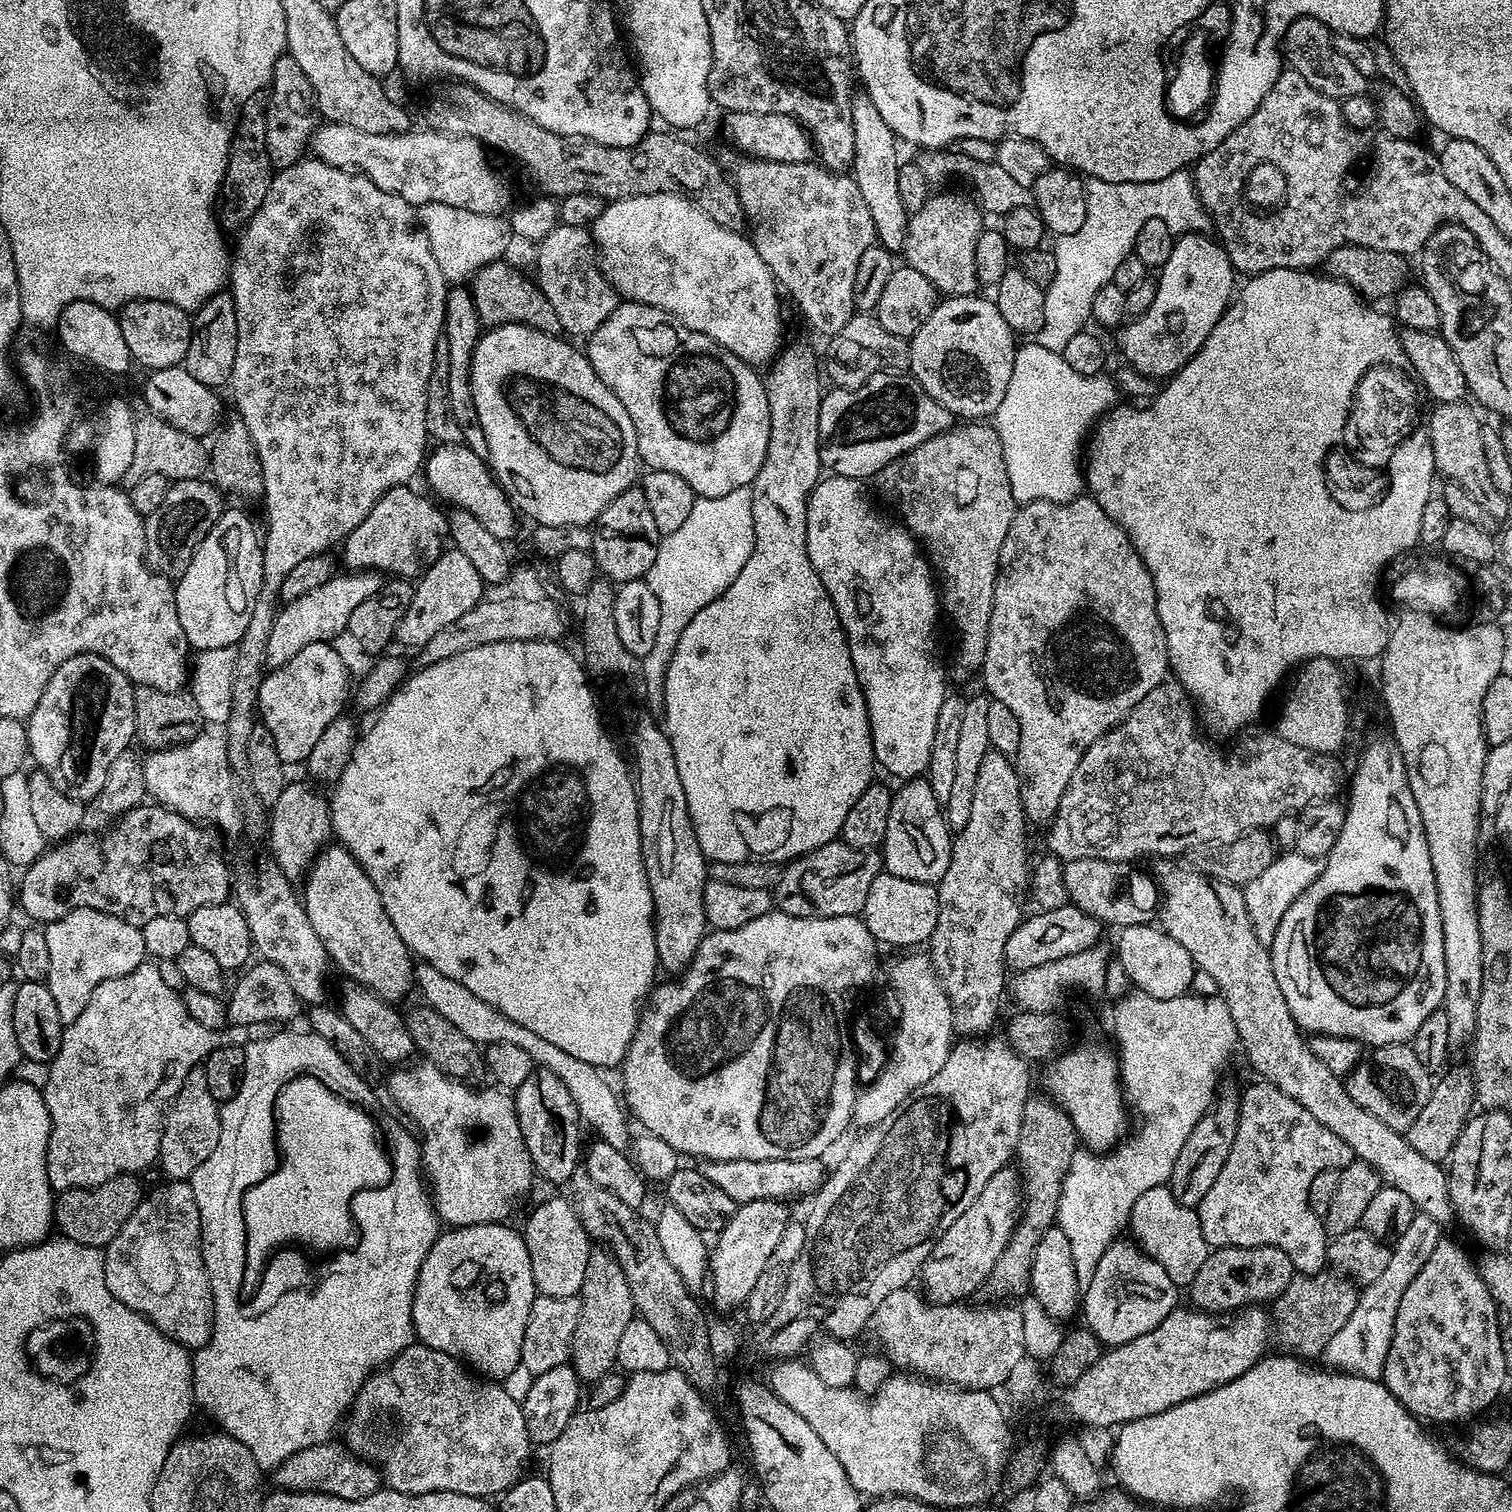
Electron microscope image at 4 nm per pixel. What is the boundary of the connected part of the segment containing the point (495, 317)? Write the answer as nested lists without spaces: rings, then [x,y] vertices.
[[[501,258],[492,264],[482,266],[476,271],[475,276],[470,280],[470,291],[474,298],[474,306],[478,310],[478,318],[481,325],[485,329],[497,328],[503,324],[521,324],[522,326],[530,326],[534,330],[538,330],[542,334],[550,334],[551,336],[560,336],[562,329],[558,322],[558,314],[554,310],[554,306],[550,306],[550,301],[546,299],[546,294],[542,294],[540,285],[535,279],[523,276],[518,269],[512,264],[507,264],[507,259]]]

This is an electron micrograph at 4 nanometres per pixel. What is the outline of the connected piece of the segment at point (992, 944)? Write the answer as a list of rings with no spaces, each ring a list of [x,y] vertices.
[[[989,750],[986,758],[982,758],[982,767],[978,769],[978,782],[974,784],[974,803],[970,810],[970,822],[962,826],[960,832],[955,833],[952,841],[952,857],[950,866],[946,866],[946,874],[942,874],[938,891],[940,893],[940,909],[938,910],[938,926],[934,926],[934,934],[930,941],[930,955],[932,965],[936,968],[936,974],[940,977],[940,984],[944,988],[944,993],[948,996],[948,1001],[952,1007],[952,1026],[961,1037],[976,1038],[984,1032],[996,1020],[996,1015],[1000,1012],[1000,999],[1006,996],[1006,965],[1004,962],[1004,951],[1006,942],[1010,934],[1020,925],[1022,913],[1020,913],[1020,903],[1026,900],[1026,893],[1030,888],[1030,859],[1028,860],[1028,831],[1030,825],[1024,819],[1024,807],[1022,806],[1022,794],[1020,793],[1020,775],[1016,772],[1016,765],[1009,757],[1001,752]]]

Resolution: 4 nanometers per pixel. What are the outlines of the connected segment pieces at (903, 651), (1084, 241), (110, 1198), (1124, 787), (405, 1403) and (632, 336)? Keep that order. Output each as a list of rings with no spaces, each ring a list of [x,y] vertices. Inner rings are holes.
[[[825,475],[808,496],[806,542],[808,543],[810,562],[814,566],[818,578],[822,578],[822,586],[826,586],[826,594],[830,594],[830,598],[834,602],[834,610],[838,610],[840,626],[848,639],[850,658],[854,662],[854,670],[858,674],[858,682],[862,686],[866,698],[868,721],[872,731],[872,745],[874,746],[877,765],[883,771],[885,768],[890,775],[900,776],[899,779],[905,781],[923,777],[928,771],[930,746],[934,746],[934,722],[938,722],[938,710],[942,710],[942,702],[949,691],[948,684],[944,681],[944,668],[940,665],[940,656],[935,652],[936,644],[932,641],[932,635],[936,632],[936,615],[938,617],[941,615],[942,608],[938,603],[938,588],[934,583],[933,569],[930,567],[916,537],[904,527],[903,523],[897,522],[895,519],[892,519],[893,521],[887,520],[882,513],[876,512],[875,506],[868,501],[868,496],[864,493],[864,487],[865,485],[858,480],[851,480],[845,476]]]
[[[1181,170],[1154,182],[1118,182],[1084,180],[1086,190],[1086,222],[1074,234],[1066,234],[1055,241],[1056,273],[1054,282],[1044,289],[1046,318],[1040,331],[1035,333],[1035,343],[1046,346],[1046,350],[1061,353],[1066,342],[1074,334],[1085,331],[1092,320],[1094,294],[1102,286],[1112,283],[1114,270],[1122,258],[1133,255],[1132,243],[1150,218],[1162,218],[1173,234],[1186,232],[1207,233],[1210,217],[1204,203],[1196,193],[1193,173]]]
[[[136,1174],[115,1176],[93,1188],[71,1188],[59,1193],[54,1200],[54,1228],[65,1240],[73,1240],[82,1246],[105,1249],[126,1226],[126,1218],[144,1199],[146,1188],[140,1185],[141,1177]]]
[[[1165,678],[1138,706],[1134,706],[1124,717],[1123,721],[1117,723],[1116,727],[1104,736],[1098,737],[1082,754],[1082,762],[1078,762],[1078,770],[1074,770],[1074,778],[1070,778],[1070,786],[1066,786],[1066,794],[1062,794],[1062,802],[1058,802],[1056,816],[1047,825],[1048,848],[1047,851],[1057,856],[1062,862],[1077,860],[1078,858],[1098,858],[1099,860],[1136,860],[1139,856],[1152,856],[1151,858],[1176,858],[1179,852],[1187,848],[1200,848],[1203,844],[1207,846],[1219,846],[1234,842],[1240,836],[1248,832],[1271,829],[1278,822],[1278,818],[1289,814],[1299,813],[1300,809],[1308,804],[1314,804],[1318,800],[1326,800],[1337,795],[1336,793],[1336,764],[1331,755],[1321,755],[1319,752],[1311,752],[1302,746],[1294,746],[1294,742],[1286,742],[1286,738],[1269,734],[1269,736],[1256,736],[1248,740],[1240,748],[1236,760],[1227,760],[1218,749],[1206,741],[1200,740],[1196,733],[1196,724],[1192,721],[1194,716],[1194,704],[1187,690],[1174,678]]]
[[[419,1342],[409,1344],[406,1350],[402,1350],[395,1358],[388,1361],[386,1366],[373,1372],[365,1380],[363,1386],[358,1390],[358,1394],[352,1400],[351,1408],[346,1413],[346,1419],[342,1424],[343,1432],[342,1440],[348,1451],[362,1460],[367,1460],[370,1464],[382,1466],[383,1483],[396,1492],[408,1492],[412,1496],[414,1494],[426,1494],[427,1492],[457,1492],[458,1494],[481,1498],[499,1497],[525,1475],[524,1463],[528,1460],[528,1451],[533,1451],[534,1448],[532,1439],[528,1437],[526,1430],[526,1418],[521,1401],[510,1398],[508,1391],[499,1383],[485,1382],[483,1379],[470,1374],[469,1369],[455,1356],[448,1356],[445,1352],[439,1352]]]
[[[633,300],[617,303],[614,314],[610,314],[610,318],[606,318],[606,322],[602,322],[602,326],[598,326],[598,330],[594,330],[591,336],[587,337],[586,344],[588,344],[586,355],[590,366],[594,366],[594,374],[598,374],[598,378],[602,378],[606,386],[610,386],[614,398],[618,398],[618,402],[626,406],[626,414],[630,414],[630,422],[634,422],[640,460],[648,463],[649,469],[670,470],[670,474],[678,474],[678,478],[686,478],[686,482],[690,482],[690,486],[696,491],[697,497],[718,498],[722,494],[730,494],[730,490],[751,485],[758,470],[762,470],[762,462],[766,458],[766,450],[770,442],[768,389],[762,376],[756,373],[759,371],[753,365],[738,359],[730,350],[718,346],[718,342],[714,342],[706,334],[698,334],[684,324],[679,324],[670,314]]]

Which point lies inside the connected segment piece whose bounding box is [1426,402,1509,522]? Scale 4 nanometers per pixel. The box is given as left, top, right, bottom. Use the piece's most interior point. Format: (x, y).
(1455, 433)

